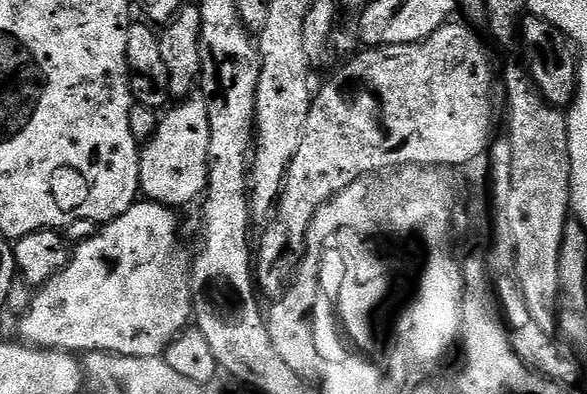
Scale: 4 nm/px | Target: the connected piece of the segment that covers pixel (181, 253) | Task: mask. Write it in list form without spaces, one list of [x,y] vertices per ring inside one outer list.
[[[148,200],[136,201],[135,205],[129,208],[121,216],[117,216],[112,222],[100,225],[99,230],[92,238],[87,238],[79,247],[74,247],[73,253],[68,257],[67,267],[57,276],[49,279],[44,286],[38,287],[34,291],[35,299],[27,306],[27,311],[23,314],[23,319],[19,322],[18,337],[26,345],[42,348],[44,350],[61,350],[70,352],[72,355],[93,354],[100,355],[119,355],[121,357],[160,357],[166,355],[171,341],[188,329],[192,321],[192,297],[191,297],[191,267],[192,259],[187,256],[187,250],[179,243],[179,218],[174,209],[170,206],[163,206],[159,202]]]

